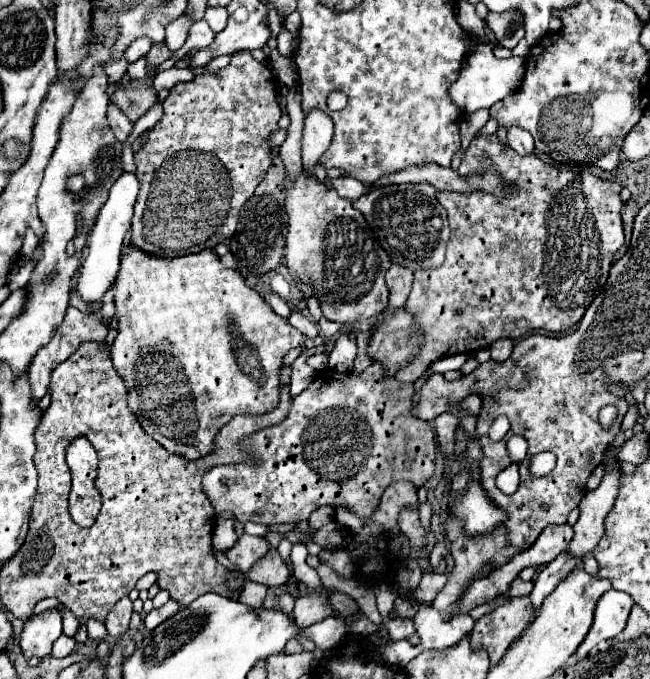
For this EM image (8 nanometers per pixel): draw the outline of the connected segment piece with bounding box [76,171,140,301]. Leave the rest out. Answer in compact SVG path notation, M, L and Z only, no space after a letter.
M124 171L112 185L108 201L102 205L98 217L96 217L96 225L88 237L88 255L84 257L84 263L80 267L80 279L76 289L80 291L80 295L84 297L84 301L98 301L102 299L102 295L110 289L112 279L116 277L118 271L118 263L120 263L120 255L122 255L122 245L124 245L124 237L130 229L130 219L132 219L132 207L136 203L136 195L140 191L140 181L134 173Z

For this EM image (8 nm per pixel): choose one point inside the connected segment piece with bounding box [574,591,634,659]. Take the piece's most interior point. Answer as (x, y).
(612, 610)

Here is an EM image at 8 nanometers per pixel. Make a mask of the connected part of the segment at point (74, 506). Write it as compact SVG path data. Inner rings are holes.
M84 435L70 441L66 449L66 463L72 473L72 489L68 497L70 517L80 527L90 527L100 511L100 493L92 487L98 457L92 443Z

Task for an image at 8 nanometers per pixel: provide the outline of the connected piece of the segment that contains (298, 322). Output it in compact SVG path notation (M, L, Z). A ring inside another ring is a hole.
M294 313L294 315L290 315L288 318L288 323L292 325L292 327L296 327L298 331L302 331L304 335L308 335L310 339L314 339L316 335L318 335L318 327L314 325L314 322L310 321L306 317L302 317L300 313ZM294 317L294 319L292 319Z

